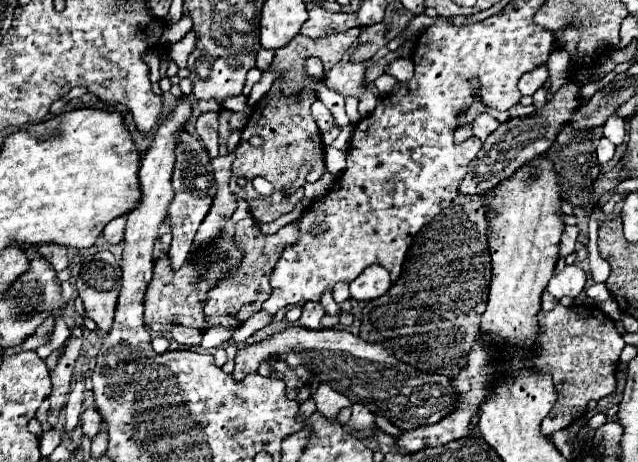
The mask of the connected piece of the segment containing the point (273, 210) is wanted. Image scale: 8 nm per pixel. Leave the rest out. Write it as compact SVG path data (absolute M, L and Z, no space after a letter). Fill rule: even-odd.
M352 28L348 32L340 32L340 34L332 34L332 36L324 36L324 38L316 38L316 40L298 34L290 44L286 44L274 52L274 60L268 70L276 72L278 76L274 78L270 92L252 108L248 124L240 134L236 160L232 164L232 178L234 178L232 192L236 194L240 190L244 194L244 200L248 202L250 214L254 220L274 222L282 214L288 214L294 210L294 206L302 200L304 190L298 190L294 196L284 196L282 188L298 178L298 170L304 162L312 164L312 172L306 176L306 182L316 182L322 178L322 174L324 174L324 144L322 144L322 134L320 134L320 130L312 118L312 112L310 112L312 102L318 98L316 84L320 80L312 78L306 72L304 62L308 58L320 58L324 72L328 72L328 70L332 70L332 66L336 62L342 60L344 52L352 46L352 42L358 36L360 36L360 28ZM252 134L260 134L264 138L264 144L260 148L252 148L248 144L248 138ZM238 176L246 176L248 180L262 176L274 184L274 192L270 196L260 196L250 184L246 188L240 188L236 184Z

